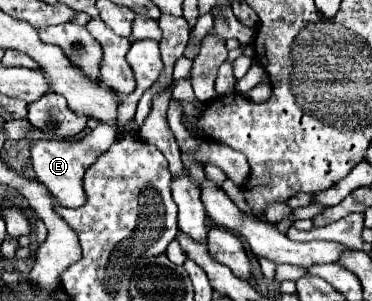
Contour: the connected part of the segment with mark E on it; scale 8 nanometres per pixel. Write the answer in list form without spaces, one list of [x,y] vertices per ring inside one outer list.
[[[98,124],[98,128],[94,128],[80,142],[46,140],[46,138],[32,142],[30,154],[32,154],[36,178],[60,200],[60,204],[64,204],[68,208],[82,206],[86,202],[86,194],[82,190],[82,176],[84,176],[86,168],[94,162],[94,156],[98,156],[98,152],[104,152],[116,140],[116,134],[118,134],[118,130],[114,126]]]

